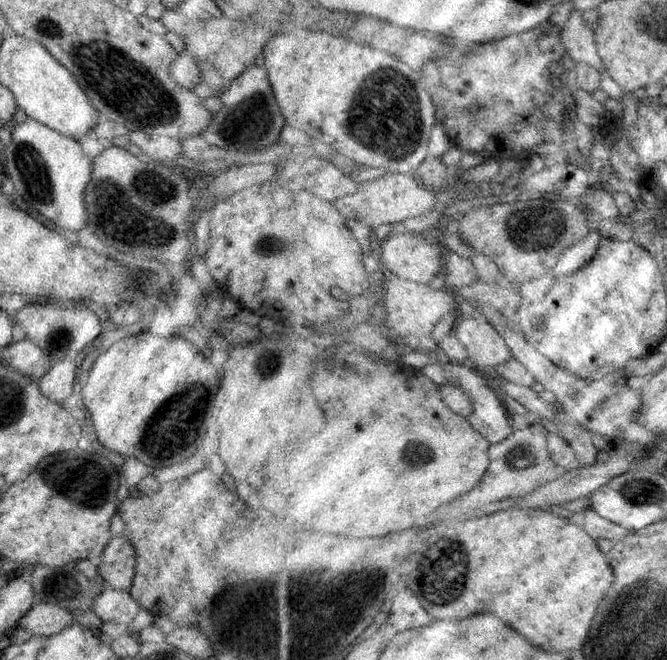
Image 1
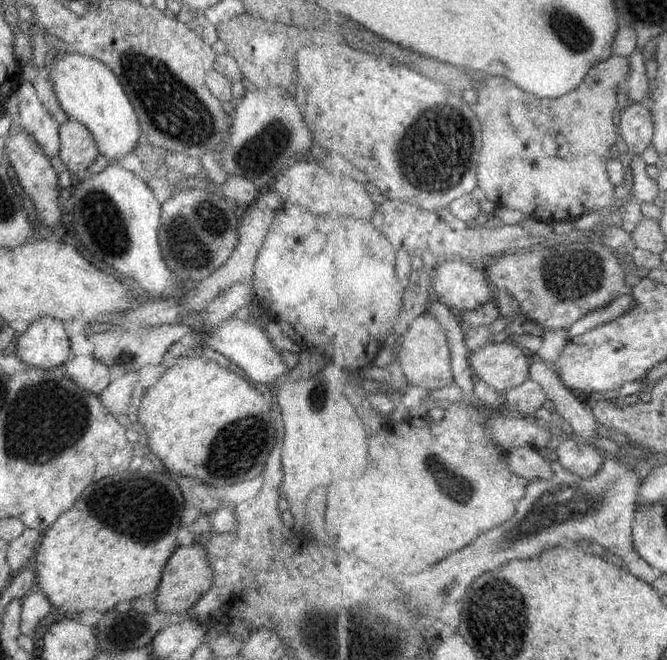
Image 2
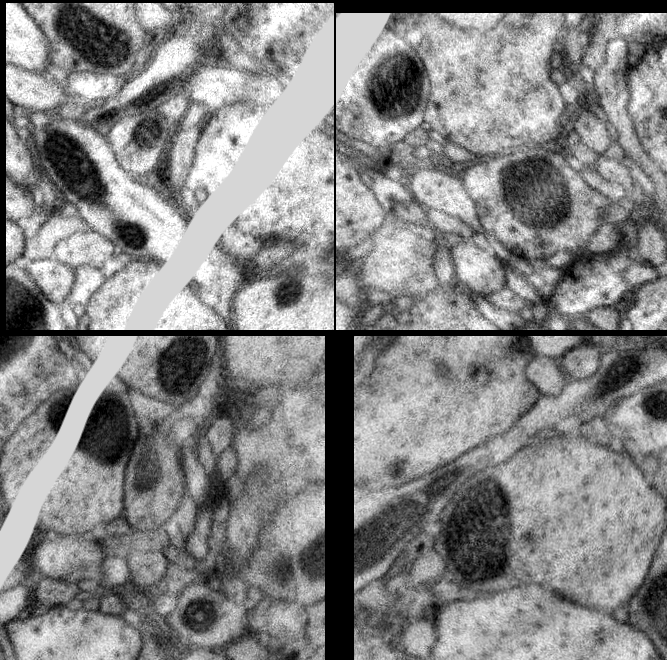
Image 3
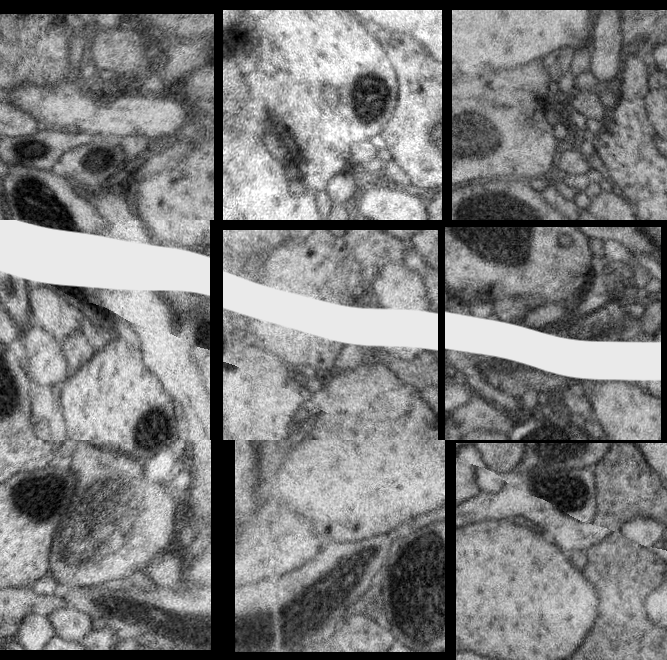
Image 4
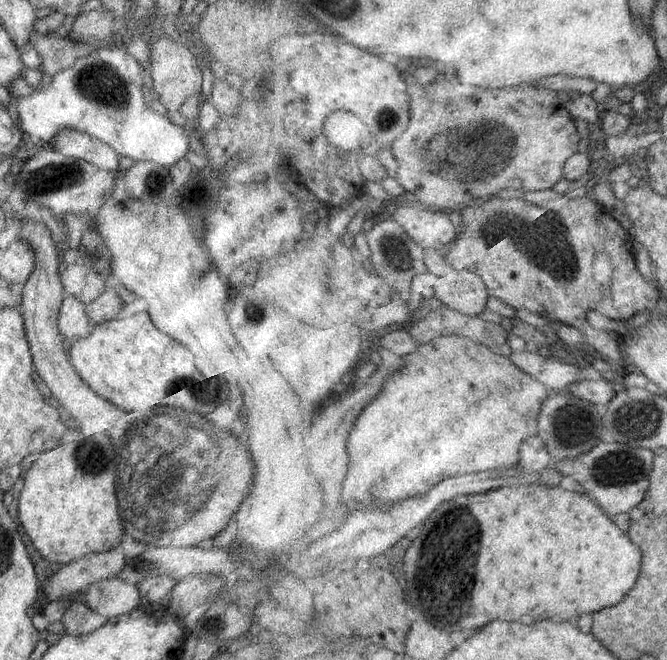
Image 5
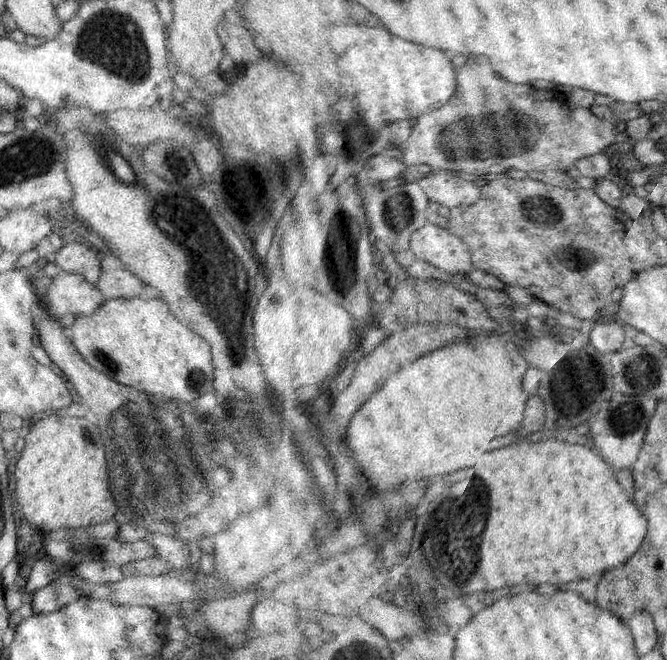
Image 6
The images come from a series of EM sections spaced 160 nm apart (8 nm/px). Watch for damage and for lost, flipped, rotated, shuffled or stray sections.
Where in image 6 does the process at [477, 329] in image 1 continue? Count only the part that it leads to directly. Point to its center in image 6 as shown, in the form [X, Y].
[435, 243]

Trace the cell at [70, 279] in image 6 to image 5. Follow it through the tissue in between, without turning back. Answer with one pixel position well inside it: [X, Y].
[73, 324]

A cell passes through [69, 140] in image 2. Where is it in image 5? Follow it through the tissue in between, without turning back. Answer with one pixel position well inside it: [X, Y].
[74, 144]

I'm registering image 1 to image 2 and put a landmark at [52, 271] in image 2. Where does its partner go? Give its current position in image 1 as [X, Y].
[4, 230]

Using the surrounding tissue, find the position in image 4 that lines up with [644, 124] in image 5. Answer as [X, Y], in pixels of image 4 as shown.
[623, 116]

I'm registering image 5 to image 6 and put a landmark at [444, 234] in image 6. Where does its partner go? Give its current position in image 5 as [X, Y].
[438, 271]

